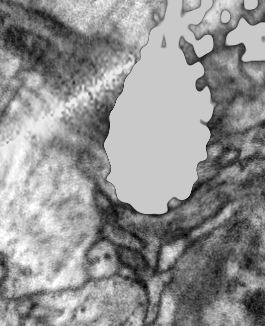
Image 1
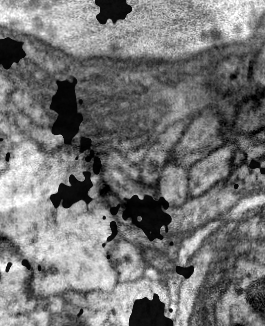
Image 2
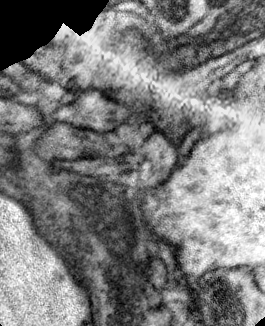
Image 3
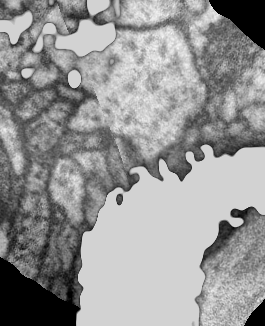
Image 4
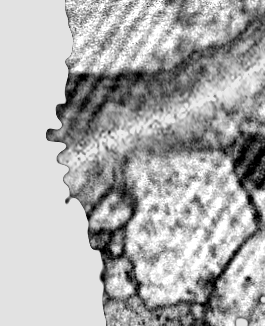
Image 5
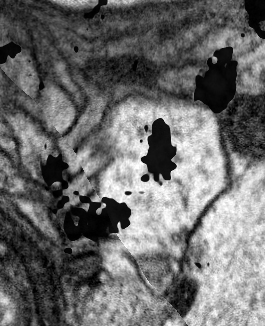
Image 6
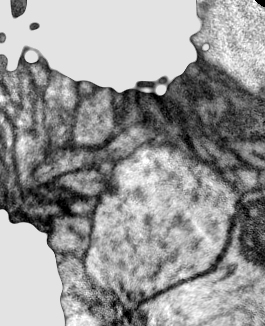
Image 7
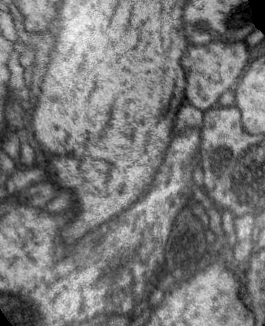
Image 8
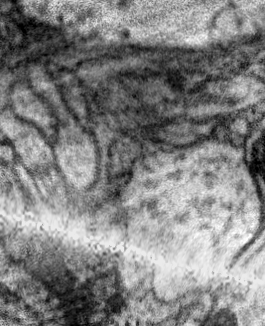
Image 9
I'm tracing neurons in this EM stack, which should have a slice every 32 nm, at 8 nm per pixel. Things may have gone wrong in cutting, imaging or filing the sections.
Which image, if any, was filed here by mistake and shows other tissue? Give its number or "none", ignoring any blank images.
8

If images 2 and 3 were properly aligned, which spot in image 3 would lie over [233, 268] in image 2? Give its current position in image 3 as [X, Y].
[174, 45]

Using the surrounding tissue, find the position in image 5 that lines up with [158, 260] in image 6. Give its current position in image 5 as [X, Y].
[179, 303]

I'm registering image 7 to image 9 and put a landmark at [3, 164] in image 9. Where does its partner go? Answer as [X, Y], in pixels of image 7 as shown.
[28, 79]

